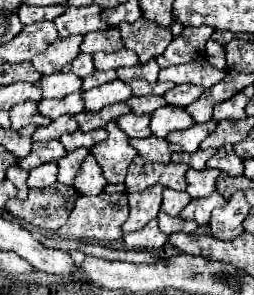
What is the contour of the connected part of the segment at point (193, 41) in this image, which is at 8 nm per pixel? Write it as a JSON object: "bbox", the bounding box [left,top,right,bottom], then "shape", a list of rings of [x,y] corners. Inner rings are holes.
{"bbox":[155,27,215,67],"shape":[[[185,27],[179,37],[175,37],[163,55],[159,55],[155,61],[159,67],[171,67],[179,63],[189,63],[201,55],[205,55],[205,43],[211,37],[215,29],[213,27]]]}

